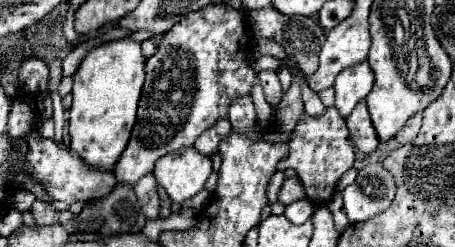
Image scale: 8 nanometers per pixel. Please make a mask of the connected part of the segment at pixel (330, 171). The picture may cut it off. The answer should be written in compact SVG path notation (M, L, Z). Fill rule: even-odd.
M326 107L320 117L312 117L306 111L302 113L300 121L296 123L294 131L288 139L288 155L278 163L278 169L294 169L304 191L306 199L314 207L324 207L330 203L332 195L336 193L338 179L354 165L354 147L348 137L346 121L334 107Z

